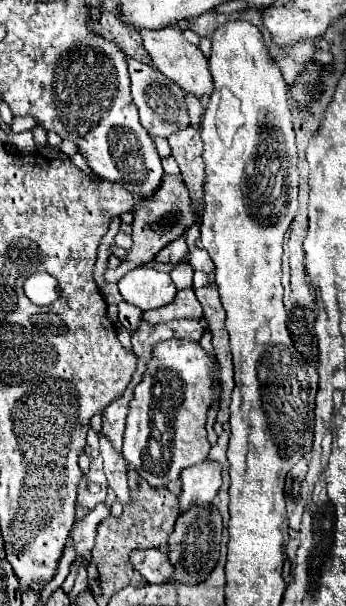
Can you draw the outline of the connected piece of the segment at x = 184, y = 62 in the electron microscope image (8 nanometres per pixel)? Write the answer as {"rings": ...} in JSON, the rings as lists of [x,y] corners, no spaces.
{"rings":[[[170,26],[170,28],[160,28],[160,30],[148,30],[148,28],[138,28],[140,36],[142,36],[142,44],[146,48],[146,52],[152,58],[152,64],[172,82],[176,82],[184,92],[194,94],[194,96],[204,96],[204,94],[212,94],[212,76],[208,72],[208,60],[204,58],[204,54],[200,52],[198,46],[190,44],[184,40],[182,30]]]}

